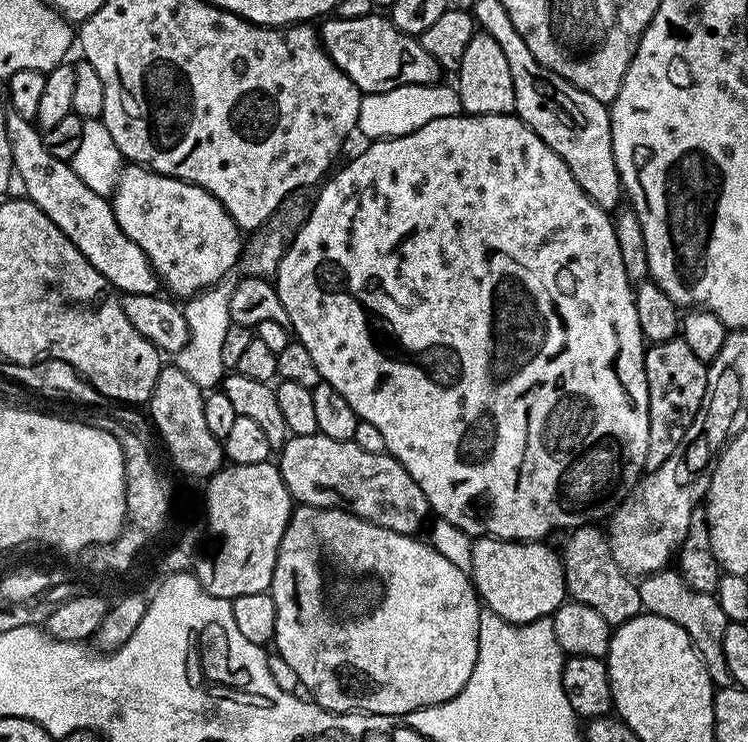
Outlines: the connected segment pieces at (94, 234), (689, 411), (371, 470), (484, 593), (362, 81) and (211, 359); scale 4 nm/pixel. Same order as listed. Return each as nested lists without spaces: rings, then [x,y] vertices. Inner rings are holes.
[[[9,110],[6,114],[6,130],[10,138],[10,154],[15,175],[18,180],[20,176],[21,182],[24,183],[23,195],[32,200],[34,206],[38,206],[38,210],[42,210],[42,214],[46,214],[46,218],[50,218],[50,222],[54,222],[54,226],[58,226],[58,230],[62,230],[62,234],[66,234],[66,238],[70,238],[70,242],[74,246],[78,246],[78,250],[86,258],[86,262],[90,262],[90,266],[94,266],[94,270],[98,270],[98,274],[102,274],[102,278],[111,282],[117,293],[155,293],[158,288],[156,272],[150,266],[146,254],[142,254],[140,247],[134,242],[130,242],[130,238],[126,238],[122,226],[118,226],[109,197],[94,194],[94,190],[90,190],[90,186],[86,186],[86,182],[82,182],[82,178],[78,178],[78,174],[72,169],[72,165],[67,159],[59,160],[44,145],[44,140],[40,137],[41,129],[33,121],[22,118],[22,114]]]
[[[682,339],[667,340],[661,344],[653,344],[644,353],[644,369],[646,370],[646,382],[648,383],[648,417],[650,418],[650,442],[646,450],[646,462],[644,463],[645,473],[658,470],[658,466],[662,466],[662,462],[666,462],[666,458],[670,458],[670,454],[674,454],[674,450],[682,442],[682,438],[686,434],[686,430],[694,422],[694,418],[700,413],[700,408],[704,404],[704,395],[706,394],[706,382],[708,381],[708,369],[705,361],[698,358],[698,354],[694,354],[694,350],[690,350],[690,346],[686,346],[686,342]]]
[[[322,435],[292,436],[279,449],[278,467],[290,490],[293,499],[309,508],[341,508],[344,512],[353,512],[371,524],[382,526],[386,530],[394,530],[405,534],[419,533],[424,519],[430,516],[430,507],[426,494],[410,478],[410,474],[387,451],[371,452],[362,450],[355,440],[339,440]]]
[[[481,536],[472,545],[470,575],[483,607],[511,624],[551,617],[566,600],[564,562],[561,553],[548,542]]]
[[[373,14],[366,18],[336,16],[325,19],[318,31],[320,45],[334,66],[338,66],[338,70],[342,70],[342,74],[346,74],[346,78],[350,78],[361,93],[385,92],[411,84],[441,83],[442,69],[438,62],[434,62],[433,56],[423,48],[417,37],[407,36],[398,30],[387,15]]]
[[[225,278],[218,281],[215,288],[208,288],[191,297],[190,302],[183,305],[186,326],[192,337],[186,342],[182,351],[175,353],[175,367],[190,378],[202,390],[216,390],[221,387],[226,375],[226,369],[222,362],[222,345],[226,330],[230,330],[232,319],[230,318],[230,294],[233,281]]]

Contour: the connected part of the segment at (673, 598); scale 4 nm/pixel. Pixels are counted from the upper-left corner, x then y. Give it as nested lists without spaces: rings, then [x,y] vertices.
[[[676,570],[651,572],[639,581],[638,587],[641,609],[649,616],[661,616],[674,622],[674,626],[682,626],[706,666],[706,674],[710,674],[713,685],[716,688],[729,687],[732,679],[726,670],[726,656],[722,654],[722,634],[726,634],[726,626],[730,621],[726,614],[722,614],[722,606],[716,601],[715,595],[694,590],[694,586],[687,584]]]

